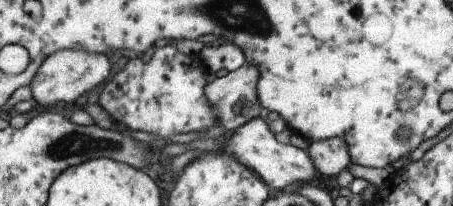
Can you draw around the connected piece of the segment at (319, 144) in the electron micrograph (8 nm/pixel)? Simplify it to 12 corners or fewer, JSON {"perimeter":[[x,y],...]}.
{"perimeter":[[344,140],[311,142],[306,151],[318,174],[336,176],[350,163]]}

